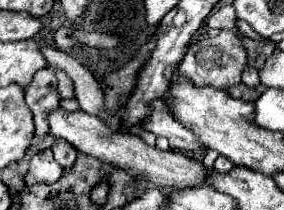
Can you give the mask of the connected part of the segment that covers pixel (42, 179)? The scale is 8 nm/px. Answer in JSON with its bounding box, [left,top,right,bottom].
[29,148,63,184]

